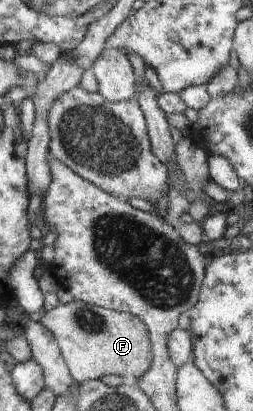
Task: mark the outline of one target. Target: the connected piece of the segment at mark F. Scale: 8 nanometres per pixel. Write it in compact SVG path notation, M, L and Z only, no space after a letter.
M74 299L68 304L60 303L43 316L38 316L37 321L53 333L70 375L76 383L97 380L106 374L117 374L126 381L136 381L151 366L152 342L147 326L131 313L93 306Z

